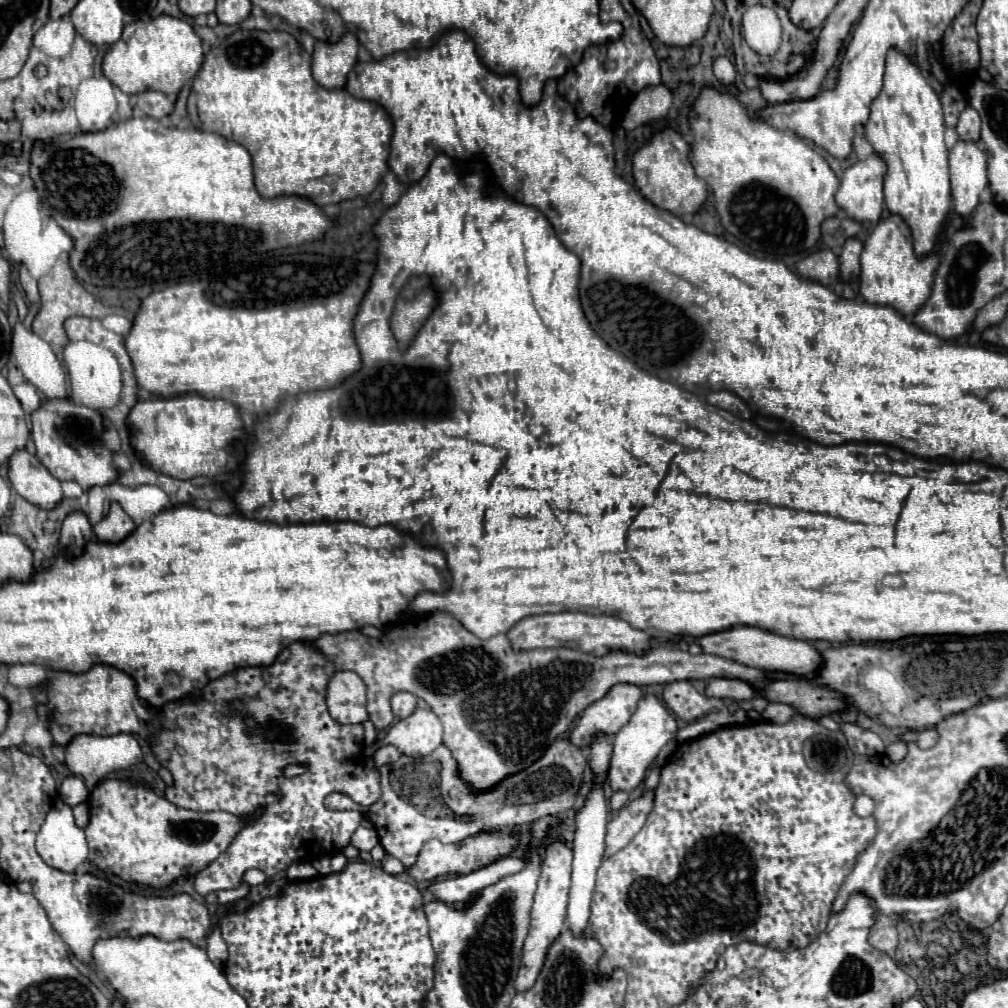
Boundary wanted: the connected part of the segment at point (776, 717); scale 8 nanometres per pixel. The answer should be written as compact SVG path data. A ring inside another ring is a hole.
M768 703L768 707L762 711L762 717L766 721L772 721L772 723L788 723L794 715L798 715L798 711L786 703Z

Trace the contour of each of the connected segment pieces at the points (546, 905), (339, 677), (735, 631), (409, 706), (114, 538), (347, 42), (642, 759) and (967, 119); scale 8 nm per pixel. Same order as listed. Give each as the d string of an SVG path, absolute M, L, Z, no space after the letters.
M552 843L546 849L546 857L542 863L542 875L538 881L538 889L534 895L532 905L532 921L530 921L530 933L524 943L524 955L522 955L522 967L516 977L516 989L526 991L534 985L546 957L546 949L550 943L560 935L564 929L566 909L568 909L568 893L570 893L570 873L572 873L572 849L568 849L564 843Z
M336 671L326 689L330 717L338 723L362 723L366 713L366 689L354 671Z
M736 625L726 631L710 633L704 637L684 637L684 643L700 645L704 653L712 653L724 659L732 659L740 665L746 667L756 667L762 671L782 671L782 673L794 673L802 677L814 677L816 669L820 667L820 653L806 641L796 641L788 637L774 635L770 631L758 629L758 627L746 627L746 625Z
M406 691L394 693L390 703L392 703L392 713L396 719L404 719L404 717L408 717L408 713L412 713L416 709L416 697Z
M112 501L108 515L94 525L94 533L100 541L118 543L124 537L128 537L128 533L132 533L134 527L134 521L124 513L124 509L116 501Z
M346 33L338 43L316 43L312 55L312 75L326 89L340 89L348 81L348 73L358 61L358 39Z
M644 695L638 701L638 709L628 721L628 725L614 735L614 745L612 745L614 751L612 751L612 761L608 769L610 787L614 791L626 791L626 793L634 791L644 781L644 775L650 763L660 753L660 749L670 741L674 741L676 731L678 731L678 723L672 717L672 713L660 703L660 699L656 695Z
M966 107L960 115L960 121L956 125L956 131L960 135L962 141L978 141L980 139L980 115L976 113L976 109Z

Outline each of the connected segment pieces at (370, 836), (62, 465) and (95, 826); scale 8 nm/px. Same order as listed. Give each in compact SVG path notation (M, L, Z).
M358 827L352 835L352 845L358 851L372 851L374 845L378 845L378 835L374 829L366 829L366 827Z
M44 399L42 405L30 415L32 441L36 445L36 457L40 463L60 481L76 481L84 491L94 485L114 483L118 471L114 471L114 453L102 447L100 433L104 429L98 411L74 405L68 399Z
M116 779L98 783L98 795L94 787L88 799L88 807L88 859L100 869L126 881L136 881L142 887L162 887L172 883L178 875L196 875L220 853L224 853L246 825L244 815L232 815L226 811L198 813L180 809L164 797L156 795L152 789L132 787Z

